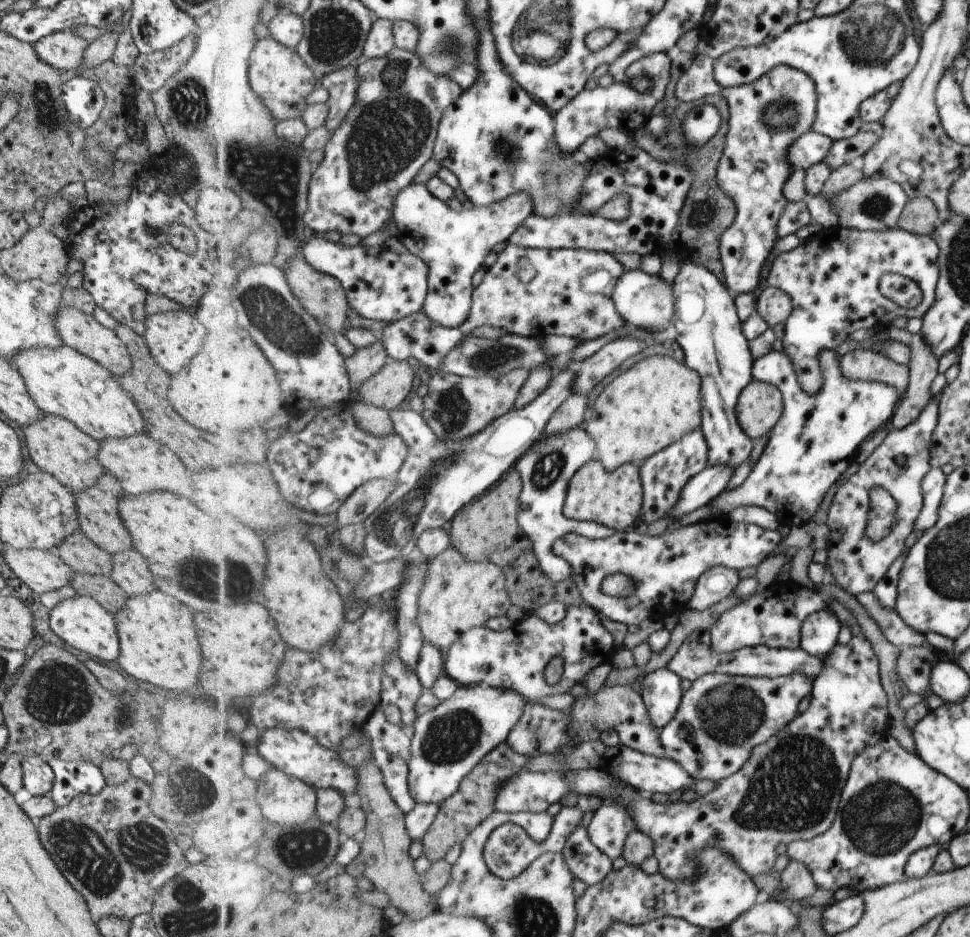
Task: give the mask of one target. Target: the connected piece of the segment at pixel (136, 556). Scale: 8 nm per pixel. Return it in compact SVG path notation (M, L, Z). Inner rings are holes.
M134 548L111 555L111 562L107 575L127 596L154 588L147 562Z

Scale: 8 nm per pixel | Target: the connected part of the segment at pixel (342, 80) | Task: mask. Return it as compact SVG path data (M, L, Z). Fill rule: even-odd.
M345 67L324 76L319 85L329 92L328 119L325 126L335 132L355 106L358 95L357 67Z

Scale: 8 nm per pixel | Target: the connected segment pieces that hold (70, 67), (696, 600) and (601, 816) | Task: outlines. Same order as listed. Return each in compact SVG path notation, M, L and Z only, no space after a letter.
M65 29L45 35L31 45L40 61L59 71L73 71L78 68L87 41Z
M716 566L703 573L687 609L704 611L730 597L741 582L737 571L729 567Z
M603 801L601 808L593 815L588 833L593 844L601 852L613 858L624 854L630 834L638 827L624 805L614 801Z

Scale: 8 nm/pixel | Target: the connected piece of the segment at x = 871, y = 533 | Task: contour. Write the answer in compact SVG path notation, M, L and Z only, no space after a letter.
M877 485L870 487L873 502L867 511L865 537L880 543L893 529L896 514L896 502L891 495Z

